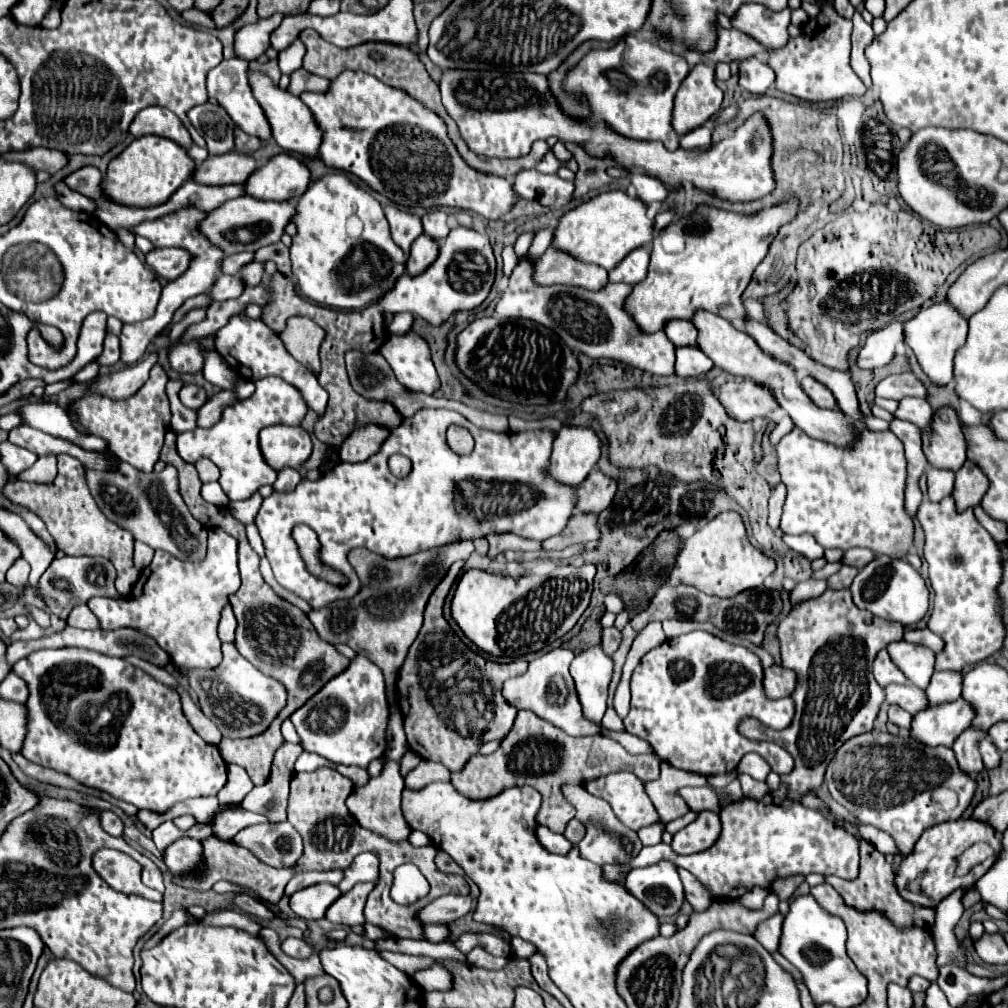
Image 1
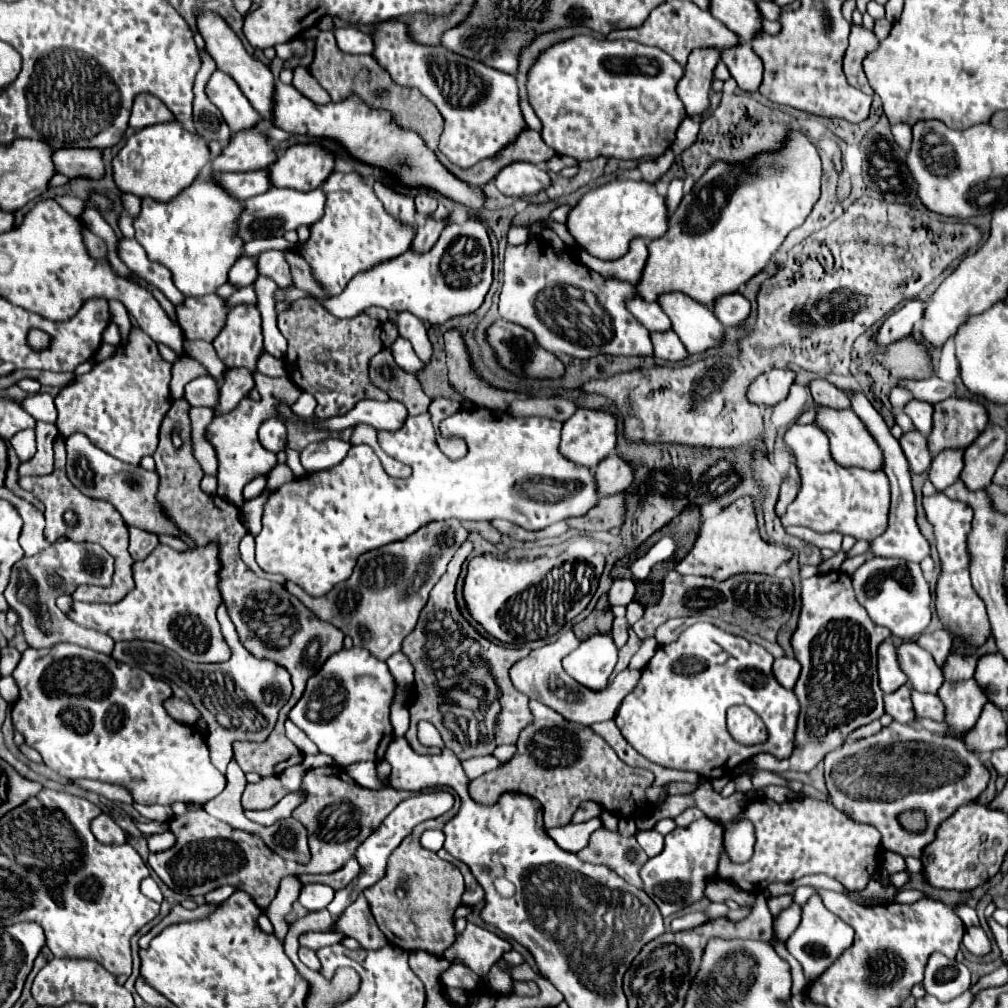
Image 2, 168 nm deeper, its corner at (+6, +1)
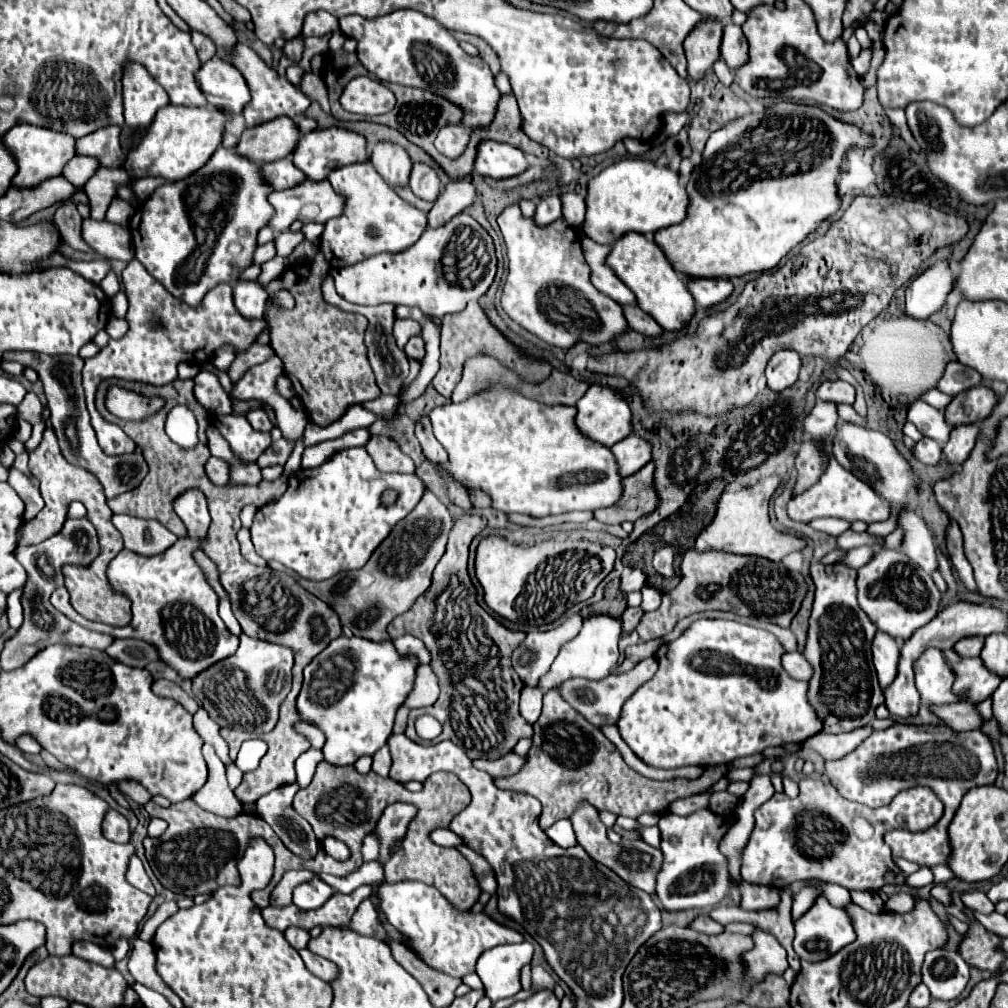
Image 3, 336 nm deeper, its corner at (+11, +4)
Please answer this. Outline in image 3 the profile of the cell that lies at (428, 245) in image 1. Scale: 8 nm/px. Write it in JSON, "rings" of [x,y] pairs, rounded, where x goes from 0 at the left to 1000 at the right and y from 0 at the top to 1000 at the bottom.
{"rings":[[[447,179],[441,188],[430,200],[426,210],[426,226],[436,226],[443,222],[449,214],[467,204],[473,196],[473,187],[467,179]]]}

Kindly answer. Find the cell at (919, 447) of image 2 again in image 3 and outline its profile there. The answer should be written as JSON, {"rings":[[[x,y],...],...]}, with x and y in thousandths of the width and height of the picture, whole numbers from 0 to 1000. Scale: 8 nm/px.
{"rings":[[[916,435],[914,438],[908,440],[908,446],[906,446],[906,452],[916,458],[916,460],[922,460],[922,462],[930,462],[934,456],[936,456],[936,442],[928,437],[922,437],[922,435]]]}

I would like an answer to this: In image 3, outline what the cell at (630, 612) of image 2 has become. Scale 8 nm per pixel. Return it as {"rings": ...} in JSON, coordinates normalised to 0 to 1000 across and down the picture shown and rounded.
{"rings":[[[640,583],[638,585],[638,599],[636,599],[636,603],[640,607],[644,607],[644,605],[650,605],[654,599],[656,599],[656,587],[652,587],[650,583]]]}

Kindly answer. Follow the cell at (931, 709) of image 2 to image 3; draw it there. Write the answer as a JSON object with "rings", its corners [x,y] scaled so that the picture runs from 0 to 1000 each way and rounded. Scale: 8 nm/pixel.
{"rings":[[[953,696],[949,700],[924,700],[926,706],[936,712],[941,722],[953,726],[953,724],[971,724],[975,720],[975,710],[969,706],[969,698],[965,696]]]}

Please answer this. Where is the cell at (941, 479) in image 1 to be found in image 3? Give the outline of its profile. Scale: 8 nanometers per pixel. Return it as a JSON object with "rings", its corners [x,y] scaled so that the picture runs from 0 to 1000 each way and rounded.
{"rings":[[[969,421],[947,423],[945,429],[943,429],[941,438],[936,442],[936,454],[943,460],[953,460],[955,456],[959,456],[965,442],[967,442],[969,431],[971,431]]]}

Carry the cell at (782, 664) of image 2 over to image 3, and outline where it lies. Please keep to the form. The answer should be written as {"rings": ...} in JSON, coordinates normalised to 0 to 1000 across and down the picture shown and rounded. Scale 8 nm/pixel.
{"rings":[[[781,647],[777,651],[777,663],[789,675],[803,675],[807,671],[807,661],[799,655],[799,651],[795,647]]]}

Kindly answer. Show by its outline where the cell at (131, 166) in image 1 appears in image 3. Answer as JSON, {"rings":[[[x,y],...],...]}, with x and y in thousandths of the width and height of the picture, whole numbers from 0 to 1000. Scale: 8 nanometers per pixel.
{"rings":[[[164,105],[156,111],[140,143],[128,151],[124,167],[130,171],[132,177],[162,175],[168,181],[186,177],[188,173],[203,165],[203,161],[211,155],[211,151],[221,139],[221,129],[227,119],[229,119],[229,113],[217,107]]]}

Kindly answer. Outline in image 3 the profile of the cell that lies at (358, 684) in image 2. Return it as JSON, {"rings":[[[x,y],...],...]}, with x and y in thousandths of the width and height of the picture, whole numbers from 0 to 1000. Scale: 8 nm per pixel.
{"rings":[[[336,631],[328,635],[328,639],[311,653],[311,657],[303,663],[303,675],[301,675],[299,688],[295,692],[295,704],[311,720],[322,726],[324,736],[320,740],[320,748],[326,758],[332,760],[352,758],[362,748],[370,750],[384,736],[390,724],[392,706],[404,694],[404,690],[412,681],[414,663],[416,663],[414,651],[396,649],[388,635],[368,637],[354,631],[350,633]]]}

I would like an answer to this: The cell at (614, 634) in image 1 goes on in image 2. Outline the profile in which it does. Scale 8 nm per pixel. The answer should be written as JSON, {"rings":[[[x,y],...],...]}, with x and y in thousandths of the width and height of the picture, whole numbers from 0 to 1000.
{"rings":[[[611,612],[609,618],[607,618],[607,634],[609,634],[609,640],[615,644],[621,634],[623,634],[623,620],[621,620],[621,614],[619,612]]]}

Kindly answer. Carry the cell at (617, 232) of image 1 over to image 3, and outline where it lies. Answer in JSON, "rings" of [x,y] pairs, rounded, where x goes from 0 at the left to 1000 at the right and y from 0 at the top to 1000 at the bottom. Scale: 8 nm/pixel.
{"rings":[[[618,157],[602,165],[598,171],[584,179],[580,198],[580,232],[596,242],[612,240],[612,236],[622,230],[642,232],[674,222],[680,218],[684,206],[684,194],[676,183],[674,171],[666,169],[664,165],[652,165],[648,159],[636,157]]]}

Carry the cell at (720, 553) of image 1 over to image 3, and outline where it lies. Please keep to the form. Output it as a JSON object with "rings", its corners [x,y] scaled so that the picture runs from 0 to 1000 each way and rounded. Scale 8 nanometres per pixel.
{"rings":[[[763,472],[747,482],[733,484],[729,488],[719,488],[713,496],[707,518],[693,530],[689,546],[723,546],[727,550],[751,550],[769,558],[773,558],[777,552],[789,546],[797,546],[799,544],[797,534],[783,528],[773,528],[763,518],[763,496],[773,480],[775,480],[773,472]]]}

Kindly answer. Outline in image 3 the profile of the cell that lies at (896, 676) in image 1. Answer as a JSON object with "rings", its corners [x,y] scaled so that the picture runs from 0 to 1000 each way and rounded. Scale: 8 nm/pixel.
{"rings":[[[870,627],[866,633],[866,661],[870,665],[874,683],[882,681],[882,677],[886,677],[886,673],[890,671],[890,657],[892,657],[892,641],[882,629]]]}

